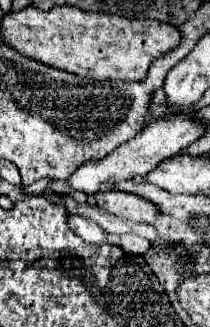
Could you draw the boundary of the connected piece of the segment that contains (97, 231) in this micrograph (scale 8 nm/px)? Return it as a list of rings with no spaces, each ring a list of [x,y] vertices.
[[[70,215],[70,221],[68,225],[74,229],[74,233],[78,237],[82,237],[84,241],[90,241],[90,243],[96,243],[96,241],[106,241],[106,231],[100,229],[96,223],[84,219],[84,217],[78,217],[78,215]]]

